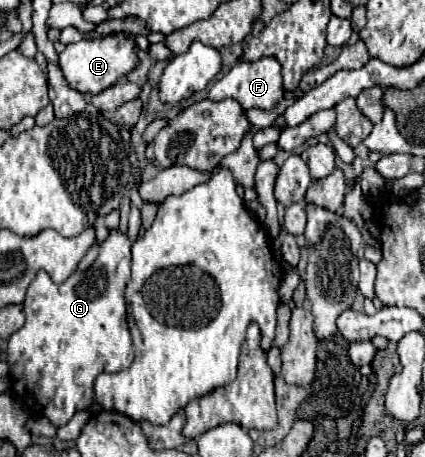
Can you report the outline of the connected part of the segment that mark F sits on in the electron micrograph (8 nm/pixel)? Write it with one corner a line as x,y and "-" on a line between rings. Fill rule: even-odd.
261,58
259,62
239,62
231,68
227,76
223,76
219,82
215,82
209,90
209,100
225,100
233,98
237,100
245,110
249,108
263,108
271,110
281,98
285,96
283,82
281,82
281,66
275,58

